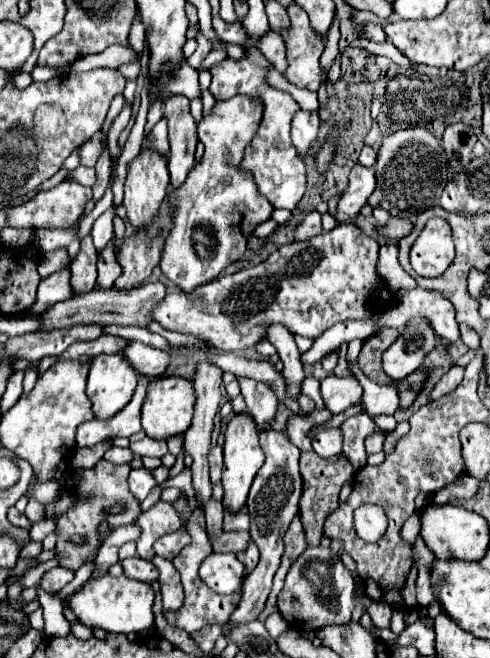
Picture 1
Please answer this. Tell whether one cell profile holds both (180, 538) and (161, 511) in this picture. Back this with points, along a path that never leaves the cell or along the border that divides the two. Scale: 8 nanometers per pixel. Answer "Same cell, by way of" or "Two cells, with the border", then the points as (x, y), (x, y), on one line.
Two cells, with the border (156, 554), (153, 549), (155, 541), (163, 537), (163, 535), (178, 531), (179, 529), (181, 529), (181, 527), (183, 527)

